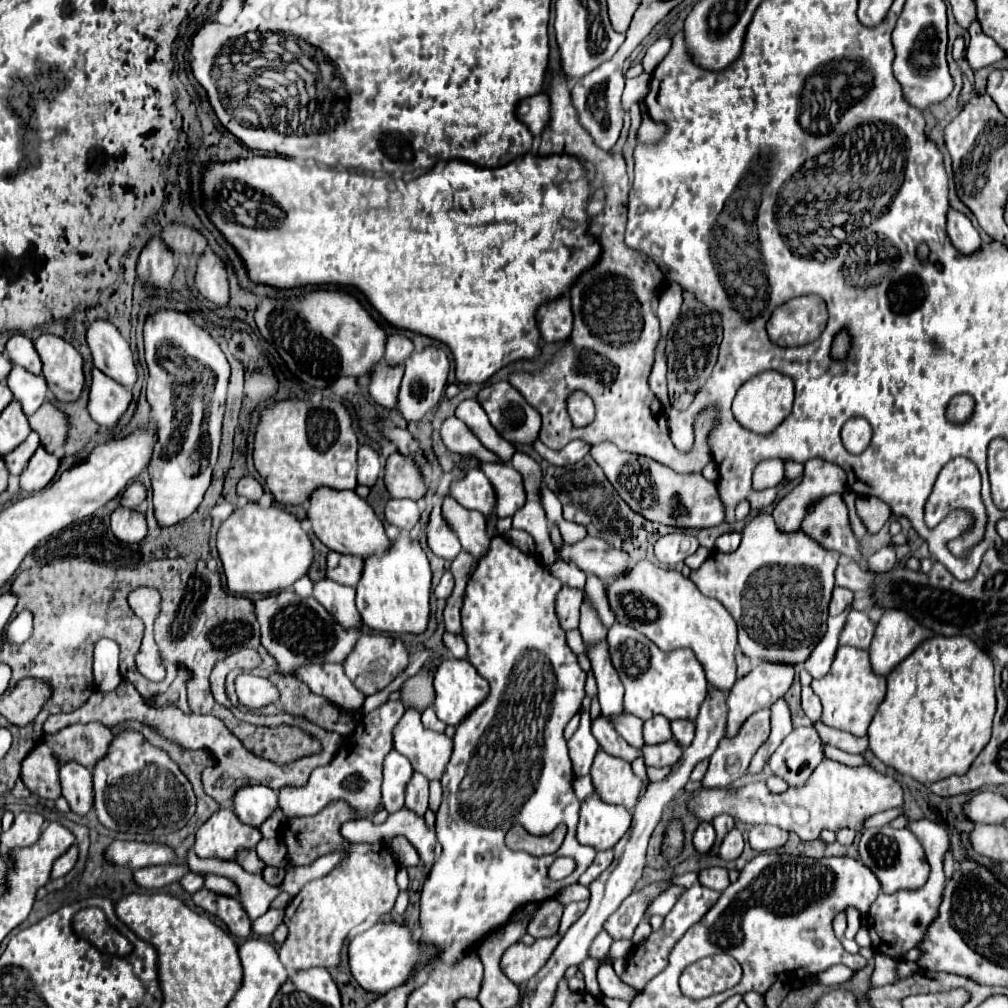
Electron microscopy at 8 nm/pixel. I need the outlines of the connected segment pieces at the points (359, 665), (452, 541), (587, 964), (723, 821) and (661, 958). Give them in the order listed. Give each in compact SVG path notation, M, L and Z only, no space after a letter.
M360 635L342 667L346 677L354 683L358 691L362 691L364 695L374 695L388 687L398 677L398 673L408 667L408 651L402 641L388 635Z
M440 495L440 503L436 503L430 513L428 545L438 557L452 561L462 551L462 547L460 547L456 533L450 529L450 525L442 517L442 499L444 499L444 495Z
M586 959L578 965L578 969L582 971L584 975L584 981L586 981L586 989L589 993L601 993L599 985L596 984L596 969L598 969L598 963L594 959Z
M718 815L714 821L712 821L714 829L716 829L716 841L714 841L714 847L710 849L710 853L716 853L716 849L720 847L722 839L730 833L730 829L734 829L734 819L730 815Z
M700 883L692 885L690 889L684 889L682 895L678 897L676 905L672 907L672 911L664 917L662 927L658 931L652 931L648 939L644 939L642 943L638 943L638 947L632 949L630 957L626 959L626 969L624 969L622 977L620 977L622 983L626 983L628 987L632 987L636 991L642 991L650 979L654 979L660 971L664 971L664 967L668 965L668 955L670 955L672 947L682 939L682 935L694 923L698 923L706 915L706 911L718 901L718 897L720 897L718 891L712 891L712 889L708 889L708 887L700 885Z

